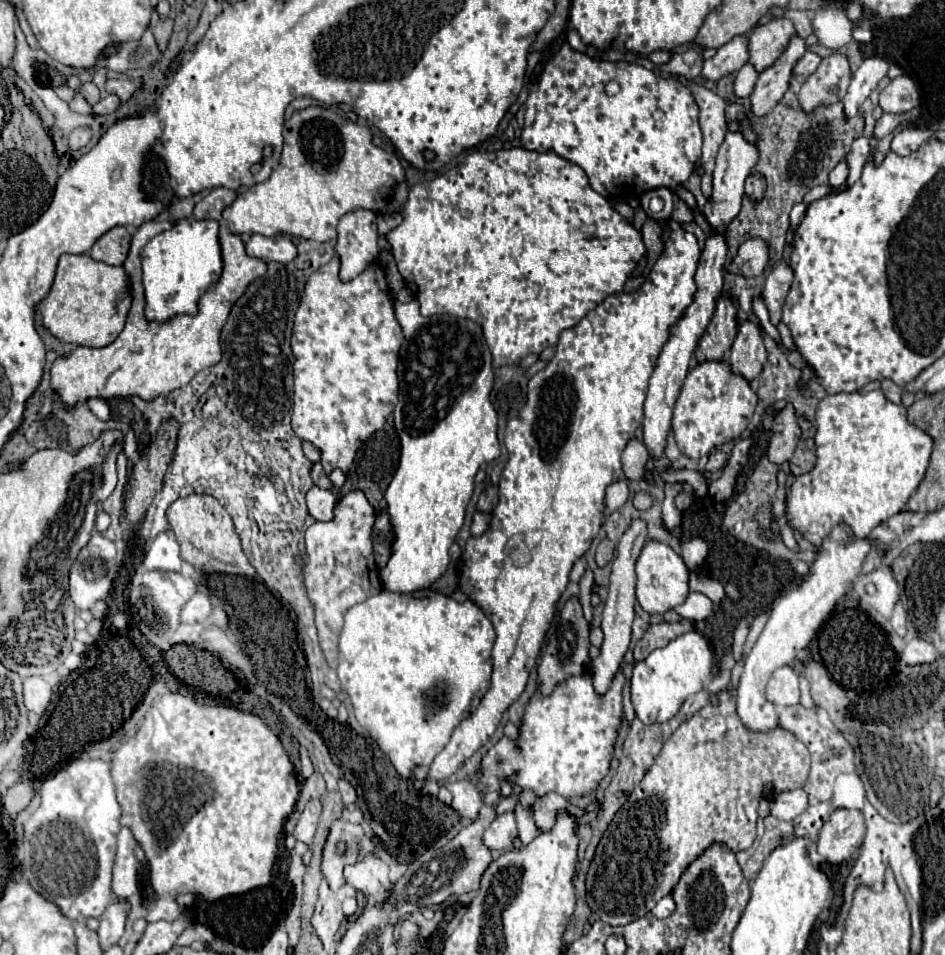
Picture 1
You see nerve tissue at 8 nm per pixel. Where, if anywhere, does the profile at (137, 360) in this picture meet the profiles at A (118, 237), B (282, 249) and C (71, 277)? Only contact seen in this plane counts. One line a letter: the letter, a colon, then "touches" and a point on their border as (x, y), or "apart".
A: touches (129, 248)
B: touches (253, 255)
C: touches (126, 315)

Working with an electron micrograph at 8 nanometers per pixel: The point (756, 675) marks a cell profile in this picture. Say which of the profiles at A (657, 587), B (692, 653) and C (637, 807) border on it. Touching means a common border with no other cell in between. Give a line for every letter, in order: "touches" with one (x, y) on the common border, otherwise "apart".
A: apart
B: apart
C: touches (741, 718)

